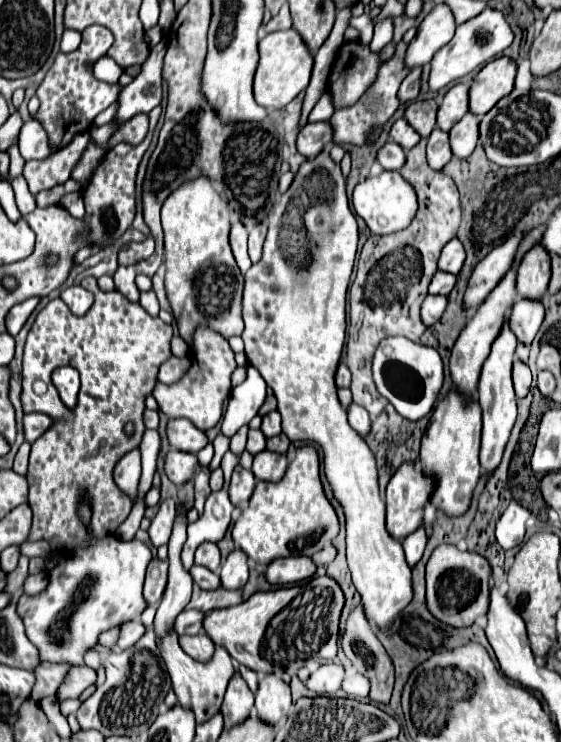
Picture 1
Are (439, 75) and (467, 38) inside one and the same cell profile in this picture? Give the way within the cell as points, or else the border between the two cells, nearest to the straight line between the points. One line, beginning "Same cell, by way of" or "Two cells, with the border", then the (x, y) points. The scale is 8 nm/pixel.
Same cell, by way of (440, 75)

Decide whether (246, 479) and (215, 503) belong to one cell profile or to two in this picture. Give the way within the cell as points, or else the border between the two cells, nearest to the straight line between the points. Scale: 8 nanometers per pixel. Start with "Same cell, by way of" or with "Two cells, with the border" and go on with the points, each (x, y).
Two cells, with the border (237, 511), (236, 506), (234, 506), (234, 503), (230, 500), (229, 497), (229, 485), (231, 482), (231, 475), (233, 474), (234, 468), (239, 463)

